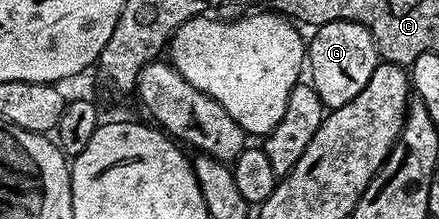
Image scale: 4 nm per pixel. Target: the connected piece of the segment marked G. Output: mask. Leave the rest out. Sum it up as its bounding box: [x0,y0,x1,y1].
[306,21,378,111]

